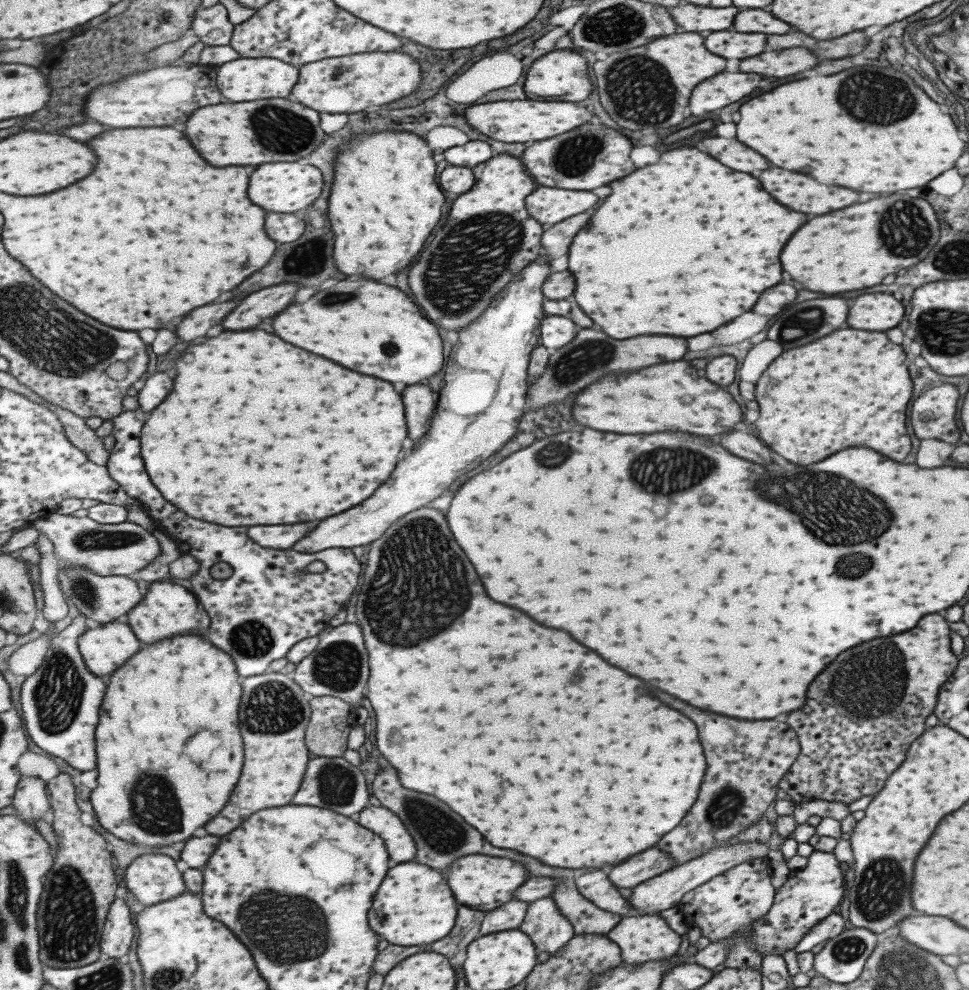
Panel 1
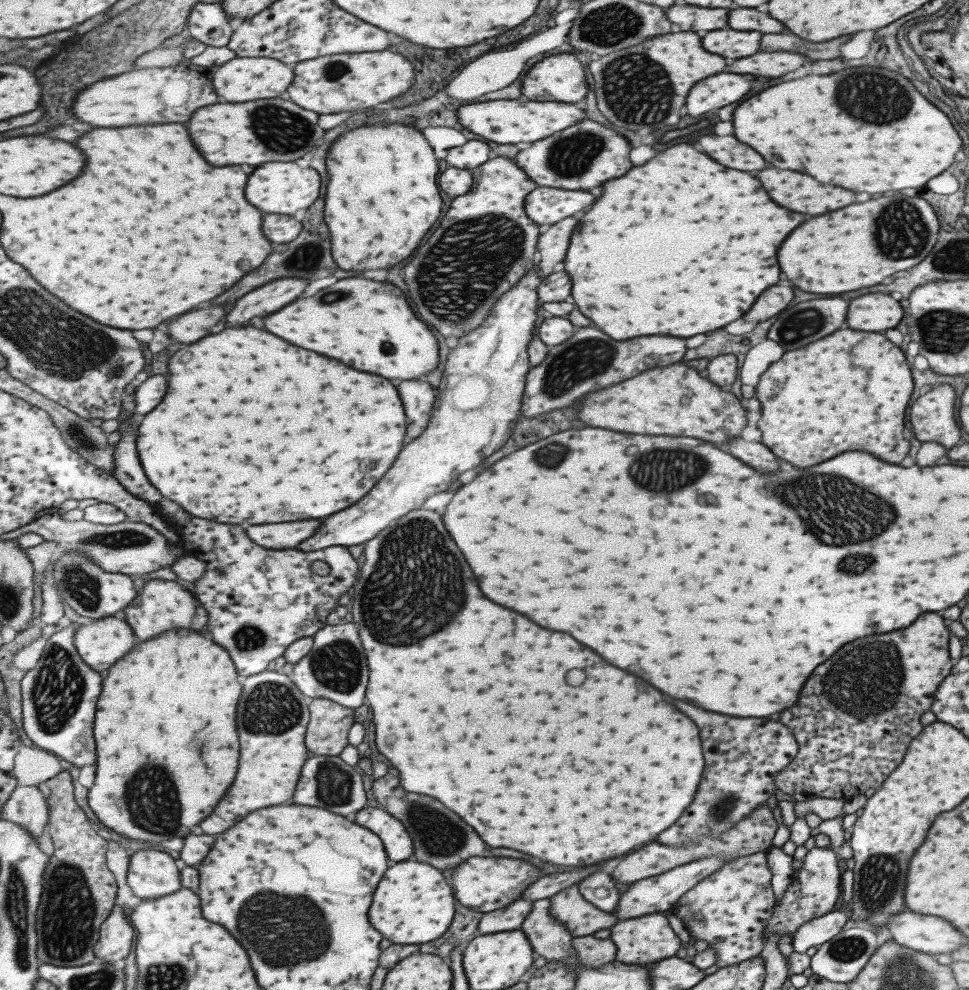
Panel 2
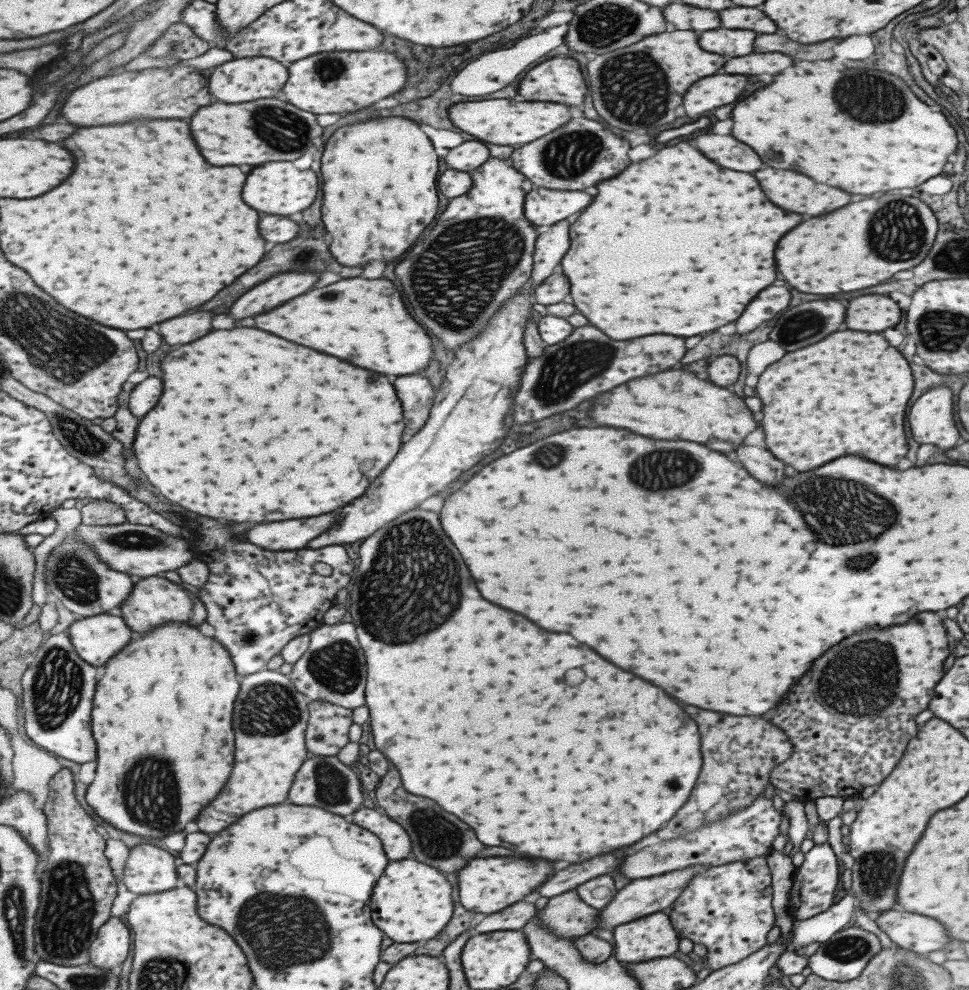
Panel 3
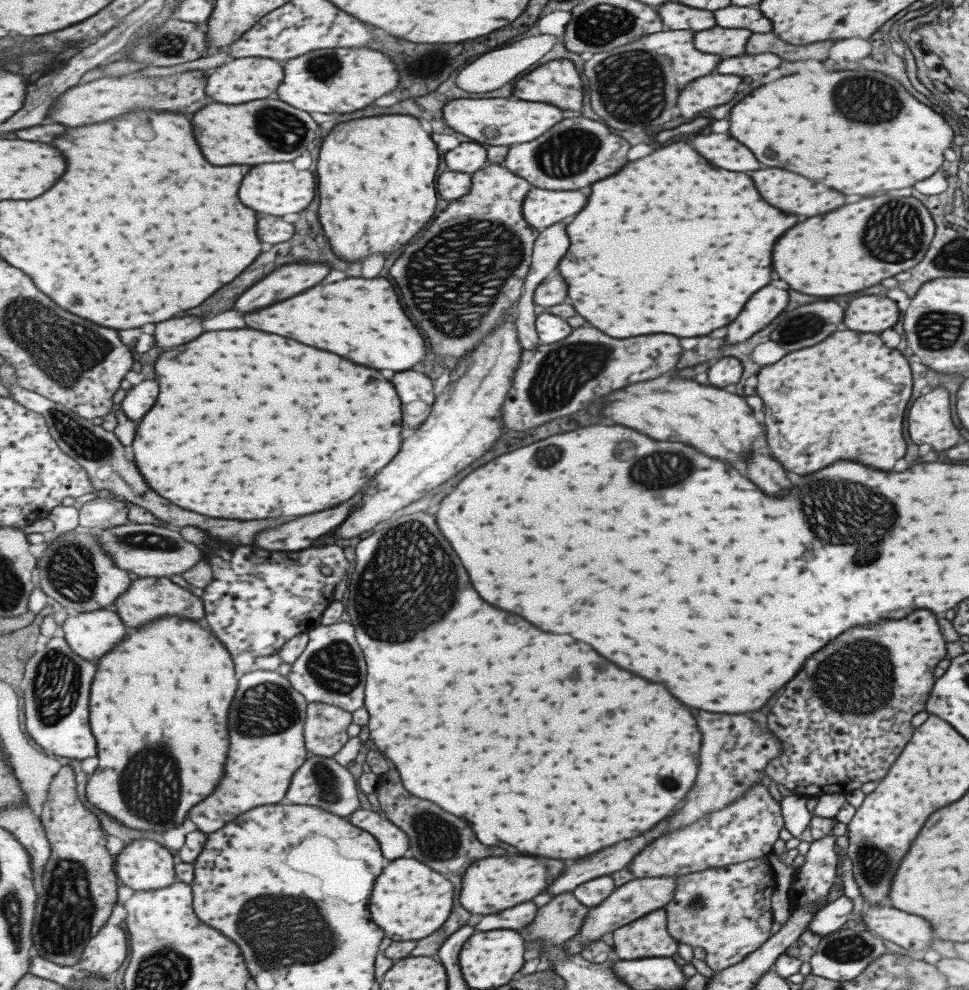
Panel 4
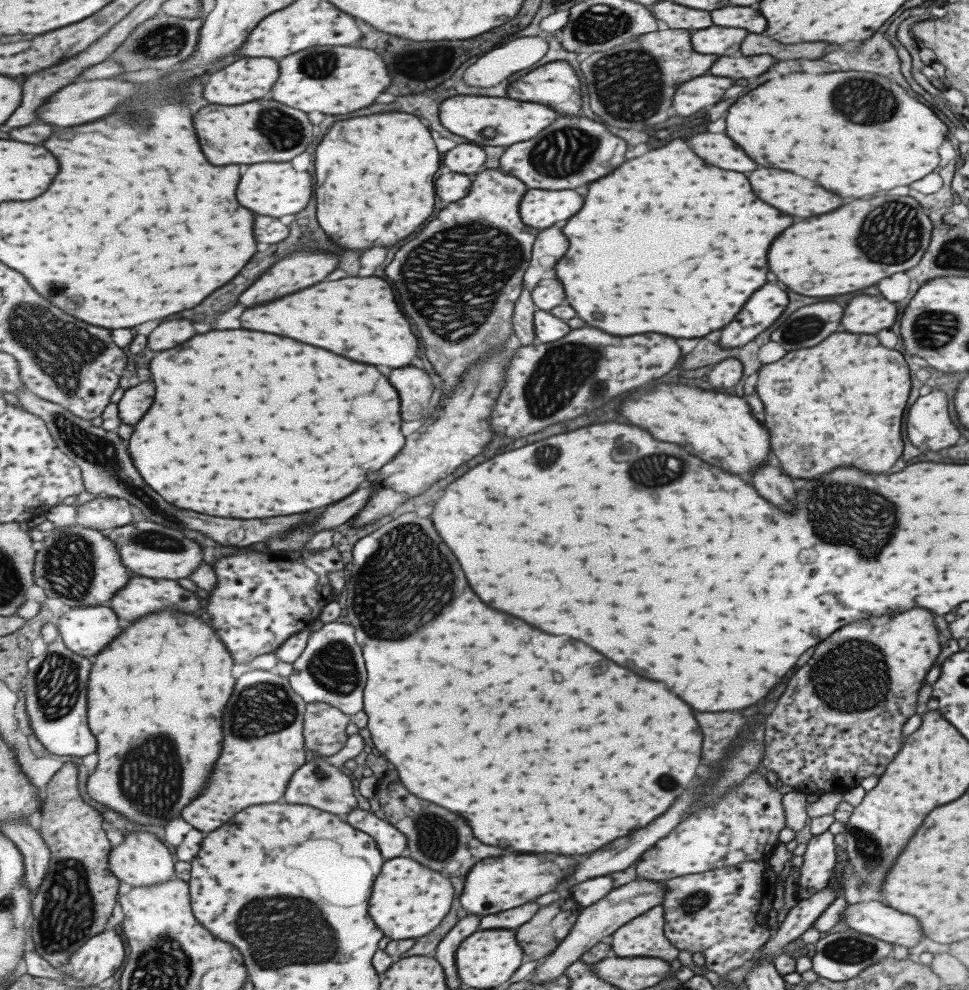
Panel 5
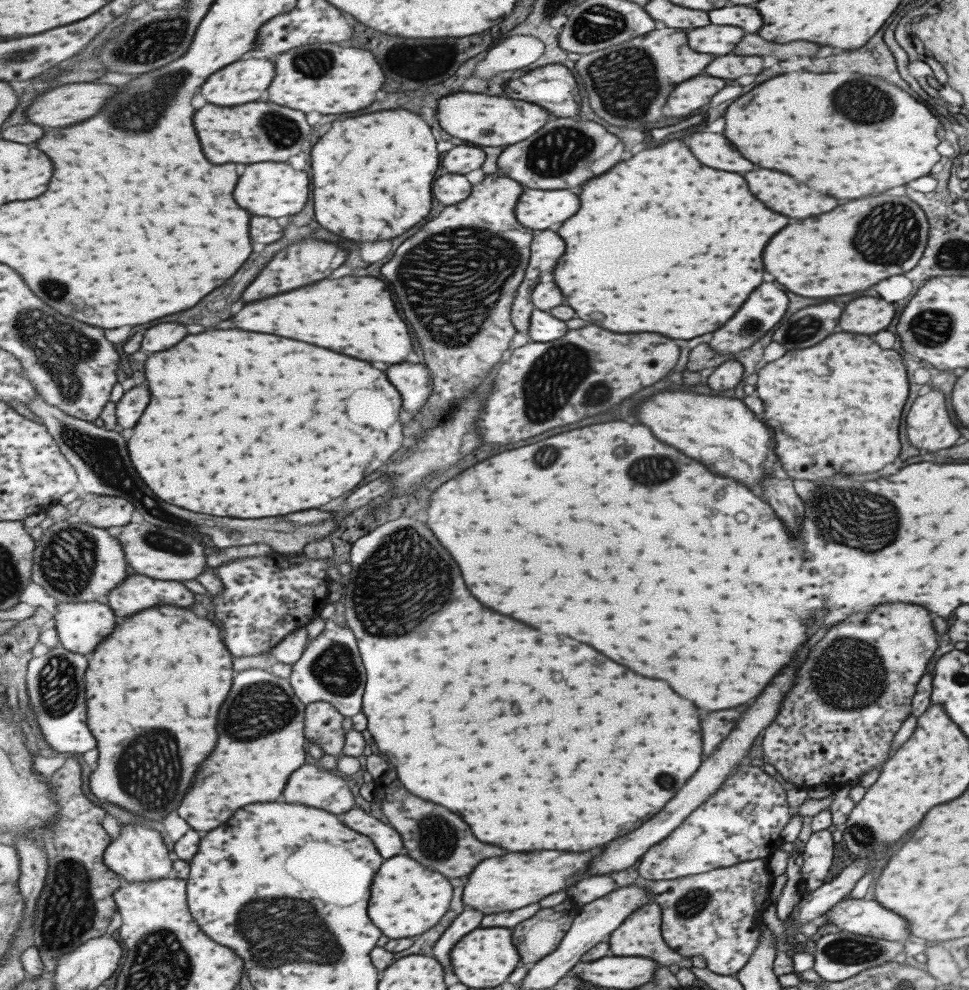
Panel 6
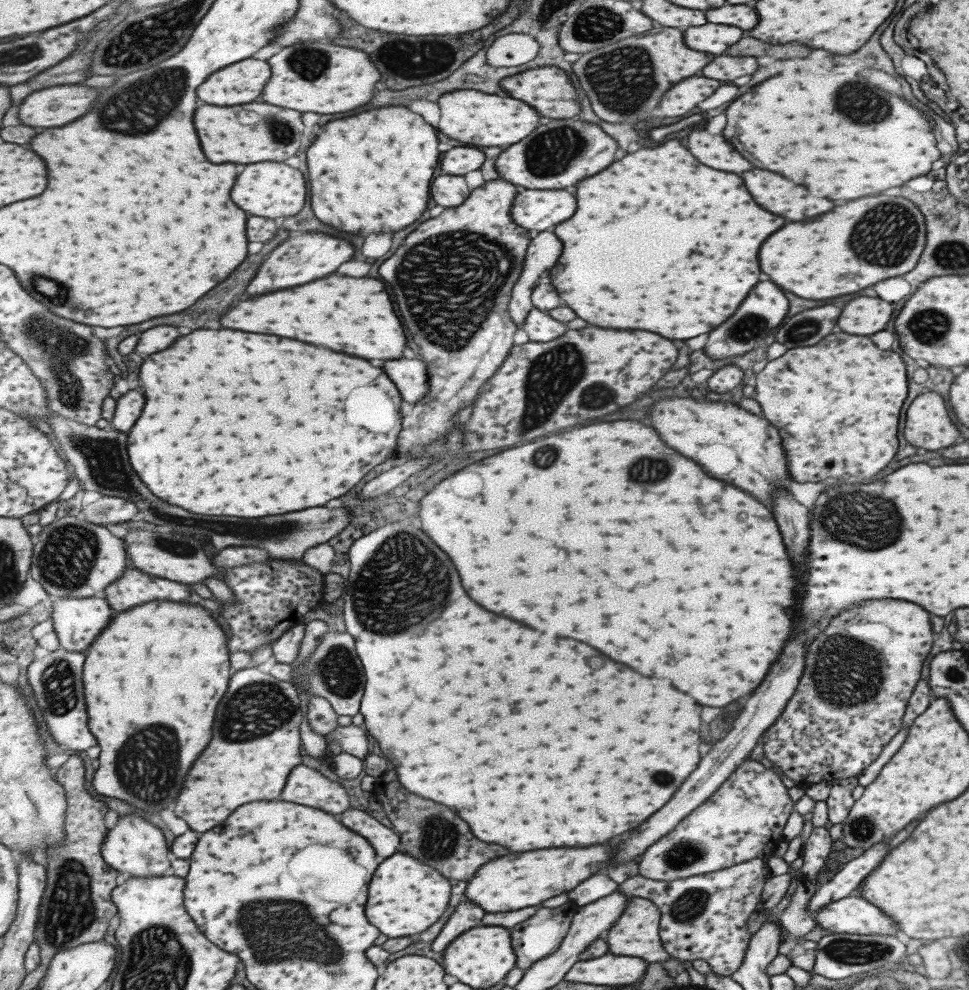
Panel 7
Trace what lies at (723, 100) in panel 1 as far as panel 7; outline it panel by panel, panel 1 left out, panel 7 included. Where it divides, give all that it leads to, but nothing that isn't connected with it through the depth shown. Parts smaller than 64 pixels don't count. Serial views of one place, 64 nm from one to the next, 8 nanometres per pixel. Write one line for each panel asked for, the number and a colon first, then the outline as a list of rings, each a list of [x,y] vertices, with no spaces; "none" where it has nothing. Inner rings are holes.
2: [[[715,74],[693,86],[685,98],[689,116],[701,116],[703,112],[727,106],[741,100],[755,84],[755,76],[749,74]]]
3: [[[713,74],[709,78],[701,78],[693,86],[689,86],[689,90],[685,92],[685,98],[683,98],[685,116],[699,118],[707,110],[729,104],[729,102],[733,102],[733,100],[737,100],[741,96],[741,90],[745,86],[747,86],[747,76],[739,76],[739,74]]]
4: [[[709,74],[709,76],[697,78],[689,82],[689,86],[685,86],[685,90],[681,90],[681,94],[677,96],[679,114],[685,118],[695,118],[703,110],[721,106],[735,96],[739,84],[741,84],[741,78],[729,76],[729,74],[727,76]]]
5: [[[699,76],[675,90],[673,96],[673,110],[677,116],[691,116],[705,106],[717,104],[725,90],[731,88],[735,80],[731,78],[717,78],[717,76]]]
6: [[[697,76],[689,78],[687,82],[681,82],[673,88],[667,100],[667,108],[671,116],[687,116],[693,110],[701,108],[709,102],[711,96],[715,96],[727,82],[721,78],[711,76]]]
7: [[[685,78],[669,88],[667,94],[663,94],[659,108],[665,112],[665,116],[683,116],[691,108],[695,108],[701,100],[705,100],[709,94],[713,94],[715,88],[719,88],[721,82],[711,78]]]

